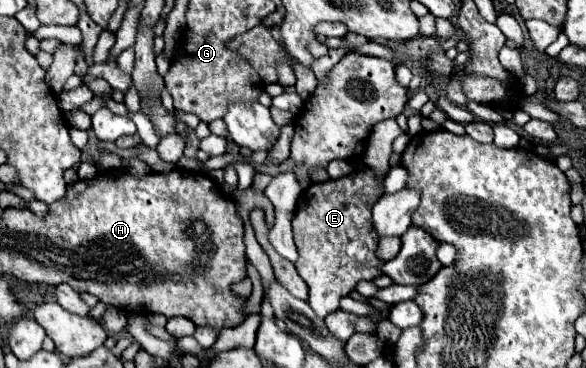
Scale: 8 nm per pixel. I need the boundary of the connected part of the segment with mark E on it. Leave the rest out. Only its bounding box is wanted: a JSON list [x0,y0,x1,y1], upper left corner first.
[292,166,384,318]

